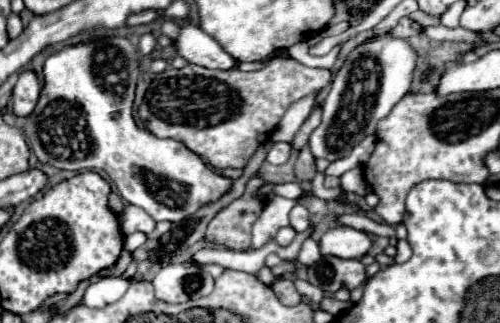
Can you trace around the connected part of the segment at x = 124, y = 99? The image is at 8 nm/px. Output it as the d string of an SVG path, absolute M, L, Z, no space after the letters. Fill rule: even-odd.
M113 37L103 41L93 41L89 45L67 47L51 57L43 65L45 87L33 113L25 119L23 131L27 135L29 147L35 157L51 167L67 171L99 171L103 169L125 203L145 209L155 221L183 221L193 215L203 205L215 203L225 193L231 191L233 179L217 175L207 167L207 163L189 151L183 143L175 139L161 139L147 129L137 127L133 119L133 99L135 85L139 77L137 47L125 37Z

